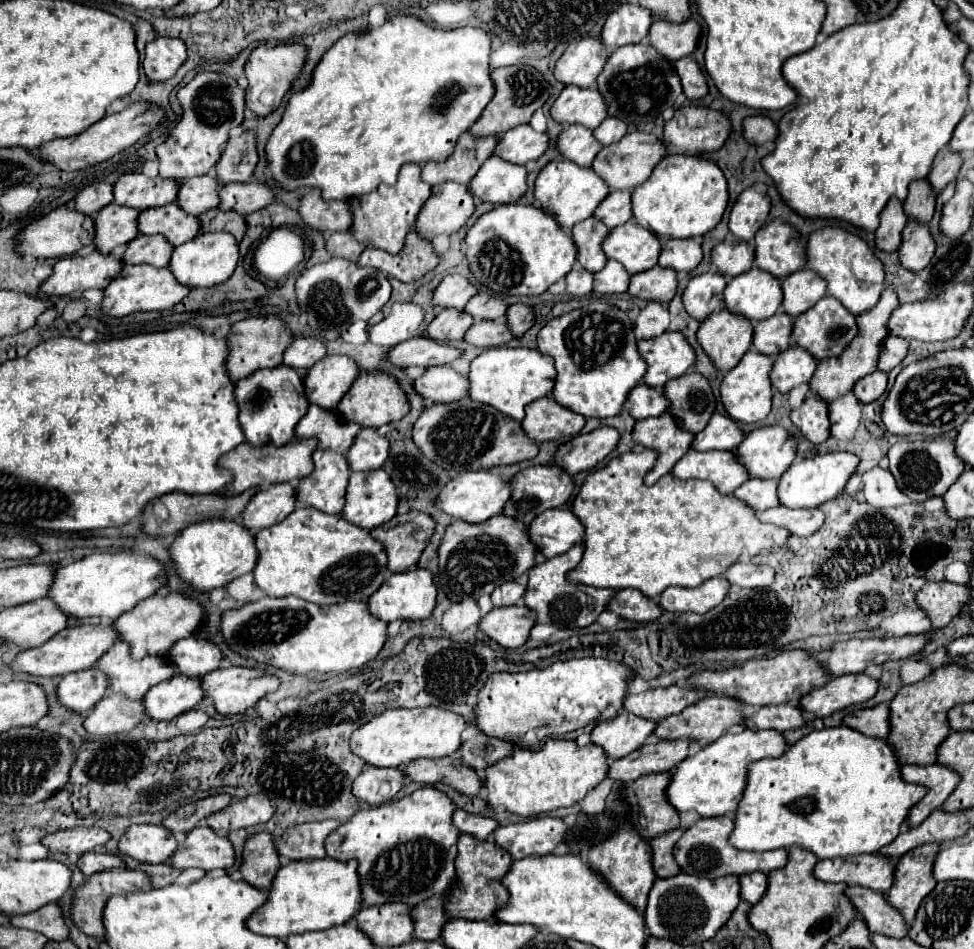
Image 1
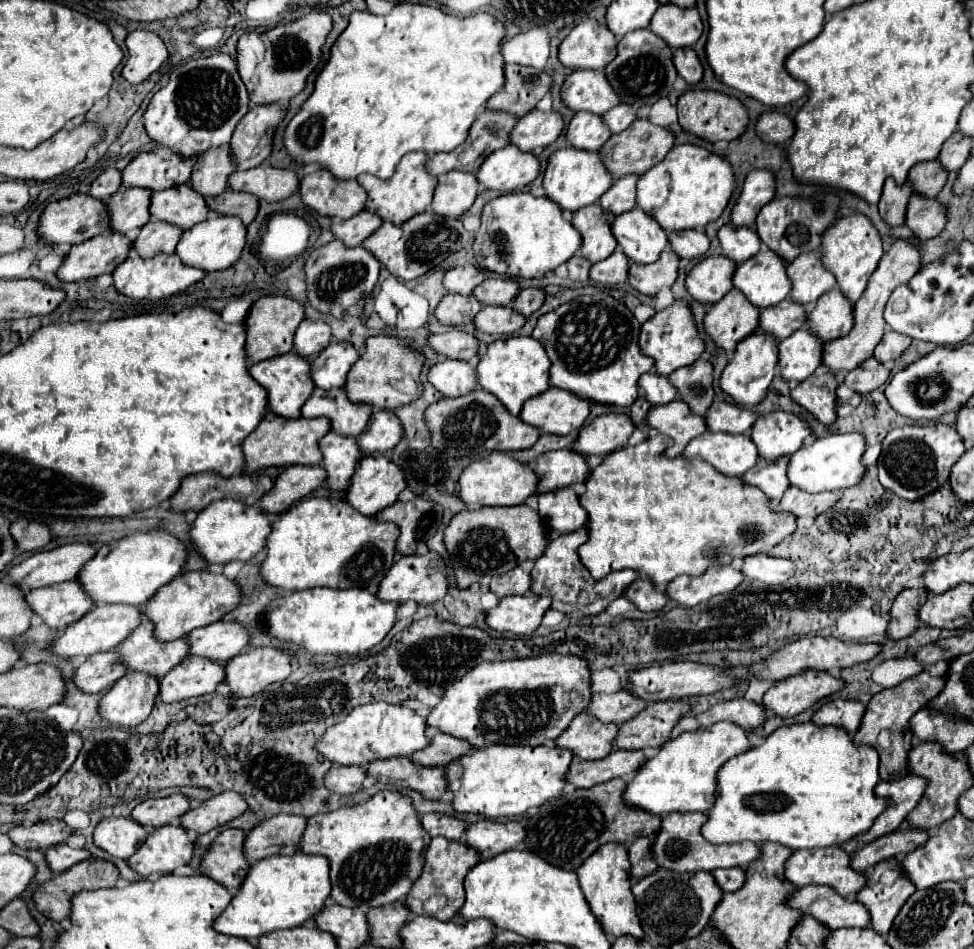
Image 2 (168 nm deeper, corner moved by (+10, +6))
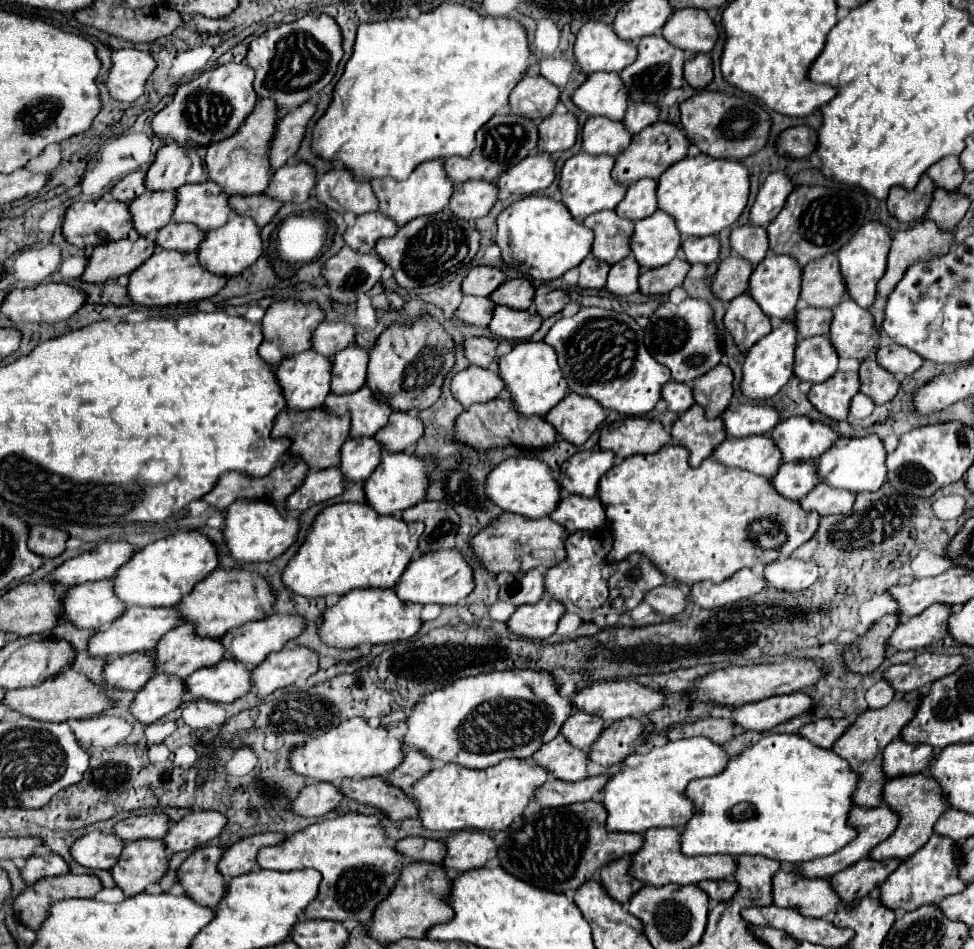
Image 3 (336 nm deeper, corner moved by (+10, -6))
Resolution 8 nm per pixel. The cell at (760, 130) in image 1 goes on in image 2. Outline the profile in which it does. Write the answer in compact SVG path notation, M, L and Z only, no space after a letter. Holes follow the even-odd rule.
M765 112L757 122L757 134L763 142L783 144L795 134L795 124L781 112Z

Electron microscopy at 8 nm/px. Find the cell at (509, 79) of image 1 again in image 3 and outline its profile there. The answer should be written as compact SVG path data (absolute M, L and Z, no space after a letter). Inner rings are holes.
M523 76L509 96L511 112L541 122L559 102L559 88L543 76Z

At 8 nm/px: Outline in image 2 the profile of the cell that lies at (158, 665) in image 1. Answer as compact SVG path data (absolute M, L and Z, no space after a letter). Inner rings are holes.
M145 620L121 646L119 652L129 670L147 672L151 676L165 676L177 662L189 654L185 640L161 642L153 636L153 622Z

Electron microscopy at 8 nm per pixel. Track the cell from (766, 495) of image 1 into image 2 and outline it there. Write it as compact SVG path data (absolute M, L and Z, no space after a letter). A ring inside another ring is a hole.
M783 456L781 460L773 460L773 462L759 460L757 466L743 476L743 480L747 484L761 488L771 500L781 500L783 492L789 488L787 462L789 462L789 456Z

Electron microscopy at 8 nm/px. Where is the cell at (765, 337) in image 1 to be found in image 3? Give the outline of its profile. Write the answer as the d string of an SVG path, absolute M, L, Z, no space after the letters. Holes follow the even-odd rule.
M803 308L795 312L795 328L797 328L797 338L809 338L817 334L827 334L829 332L829 320L831 320L831 310L823 308Z

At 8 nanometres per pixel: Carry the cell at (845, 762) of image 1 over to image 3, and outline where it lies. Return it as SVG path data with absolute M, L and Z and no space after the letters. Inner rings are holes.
M769 734L755 746L747 748L739 758L729 760L725 772L689 784L689 794L695 798L697 812L683 828L681 850L687 856L762 855L789 864L829 856L857 838L857 828L849 824L853 792L859 784L857 776L859 774L849 766L849 762L833 750L817 748L799 734Z

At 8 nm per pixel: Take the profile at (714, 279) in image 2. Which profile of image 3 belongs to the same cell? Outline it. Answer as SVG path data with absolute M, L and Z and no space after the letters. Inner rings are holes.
M729 256L727 260L721 260L717 272L711 276L713 296L717 300L727 302L743 294L745 284L749 280L749 272L753 272L753 266L747 260L741 260L739 256Z

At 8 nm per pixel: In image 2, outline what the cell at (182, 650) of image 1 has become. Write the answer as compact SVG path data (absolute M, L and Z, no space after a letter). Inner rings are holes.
M219 620L189 632L187 642L191 648L189 654L227 662L249 646L251 636L241 622Z

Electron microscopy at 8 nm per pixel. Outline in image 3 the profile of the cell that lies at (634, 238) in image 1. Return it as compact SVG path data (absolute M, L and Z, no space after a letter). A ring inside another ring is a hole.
M657 210L655 214L635 222L631 236L631 254L641 268L651 270L667 264L677 256L679 246L681 234L669 216L665 216L665 212Z

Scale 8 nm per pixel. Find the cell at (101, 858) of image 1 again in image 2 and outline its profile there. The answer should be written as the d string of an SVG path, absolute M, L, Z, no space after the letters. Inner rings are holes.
M57 844L45 852L45 860L47 860L51 872L65 872L67 868L75 866L81 860L87 860L89 856L91 854L87 850L83 850L83 848L77 850L67 844Z

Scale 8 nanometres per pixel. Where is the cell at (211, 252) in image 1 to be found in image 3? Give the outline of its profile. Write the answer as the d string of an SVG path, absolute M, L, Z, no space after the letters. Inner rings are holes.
M233 214L225 226L221 226L217 230L209 230L205 234L205 240L197 248L197 260L199 260L199 264L207 272L213 272L213 274L219 274L219 276L225 276L225 278L231 278L235 274L241 274L259 256L261 256L259 228L253 224L251 218L237 216L237 214Z

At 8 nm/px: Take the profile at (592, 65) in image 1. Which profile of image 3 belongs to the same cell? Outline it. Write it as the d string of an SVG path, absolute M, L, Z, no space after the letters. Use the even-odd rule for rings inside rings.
M587 22L581 26L575 46L575 62L581 72L619 72L633 64L637 48L631 42L619 40L611 26L603 22Z

